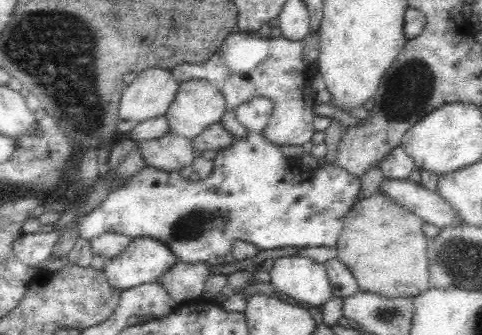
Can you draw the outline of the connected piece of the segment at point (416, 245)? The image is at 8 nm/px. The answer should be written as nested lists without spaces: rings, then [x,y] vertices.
[[[376,191],[355,203],[346,215],[335,246],[338,259],[348,266],[363,292],[391,299],[419,296],[431,287],[426,251],[428,239],[421,229],[423,223],[405,206]]]

